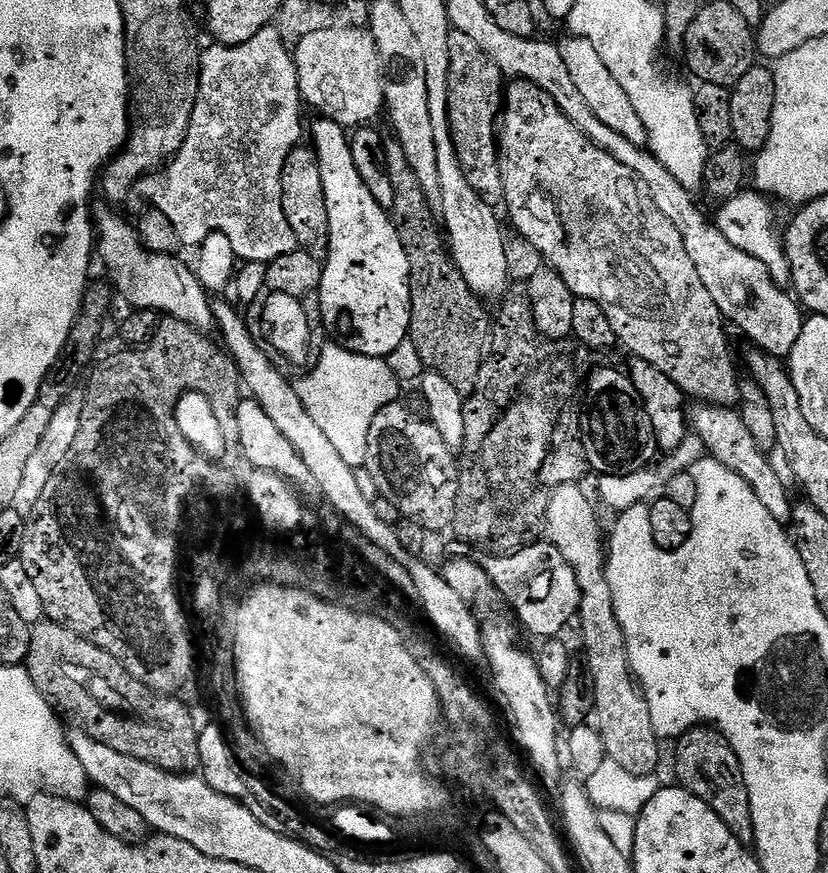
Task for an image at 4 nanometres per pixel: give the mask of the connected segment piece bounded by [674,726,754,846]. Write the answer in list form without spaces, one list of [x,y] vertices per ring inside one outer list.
[[[711,726],[691,728],[685,736],[675,741],[676,776],[679,787],[702,798],[722,822],[746,846],[754,841],[754,818],[750,814],[750,794],[742,778],[742,766],[722,733]]]

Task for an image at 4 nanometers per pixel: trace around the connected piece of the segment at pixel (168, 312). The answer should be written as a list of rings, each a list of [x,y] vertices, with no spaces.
[[[104,202],[98,204],[94,208],[94,240],[98,245],[99,259],[101,256],[108,267],[106,276],[115,295],[132,304],[128,306],[133,309],[163,314],[165,317],[188,323],[204,334],[211,333],[214,328],[213,301],[210,299],[210,293],[200,284],[195,271],[189,265],[187,268],[180,261],[182,259],[175,255],[152,253],[141,242],[137,229],[131,223],[128,225],[116,213],[119,211],[115,207]]]

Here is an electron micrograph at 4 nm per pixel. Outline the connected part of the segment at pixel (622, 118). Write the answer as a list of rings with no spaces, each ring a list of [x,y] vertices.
[[[569,35],[567,39],[558,44],[562,62],[566,62],[566,70],[570,70],[570,78],[578,89],[578,94],[582,94],[582,98],[586,98],[586,106],[594,110],[594,118],[598,118],[602,126],[610,126],[610,130],[622,134],[622,138],[641,146],[647,145],[648,131],[646,126],[642,126],[642,118],[638,118],[638,110],[634,110],[626,90],[622,90],[618,82],[614,82],[614,74],[606,70],[606,62],[602,62],[598,50],[594,50],[594,42],[574,35]]]

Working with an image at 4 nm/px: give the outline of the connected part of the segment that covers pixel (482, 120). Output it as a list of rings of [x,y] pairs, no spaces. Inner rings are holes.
[[[453,30],[450,34],[450,80],[448,82],[448,125],[454,142],[454,150],[458,154],[458,162],[462,166],[462,174],[466,174],[466,182],[474,186],[474,194],[482,198],[482,202],[493,206],[504,204],[504,183],[500,169],[500,149],[498,147],[498,121],[502,116],[502,97],[506,91],[504,73],[482,54],[482,49],[467,34]]]

